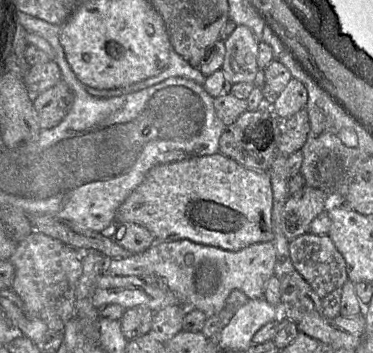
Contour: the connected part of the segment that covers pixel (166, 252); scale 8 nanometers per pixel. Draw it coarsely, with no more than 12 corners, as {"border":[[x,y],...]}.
{"border":[[181,239],[113,258],[209,316],[233,290],[263,298],[272,241],[229,251]]}

